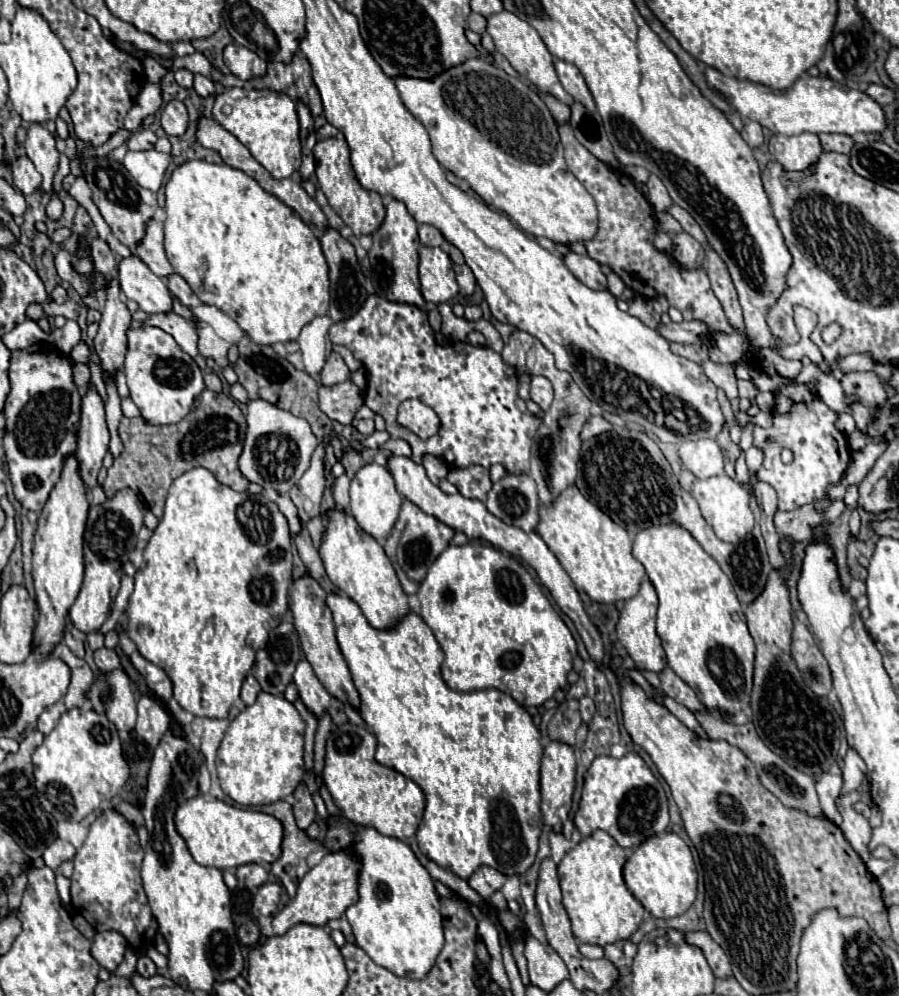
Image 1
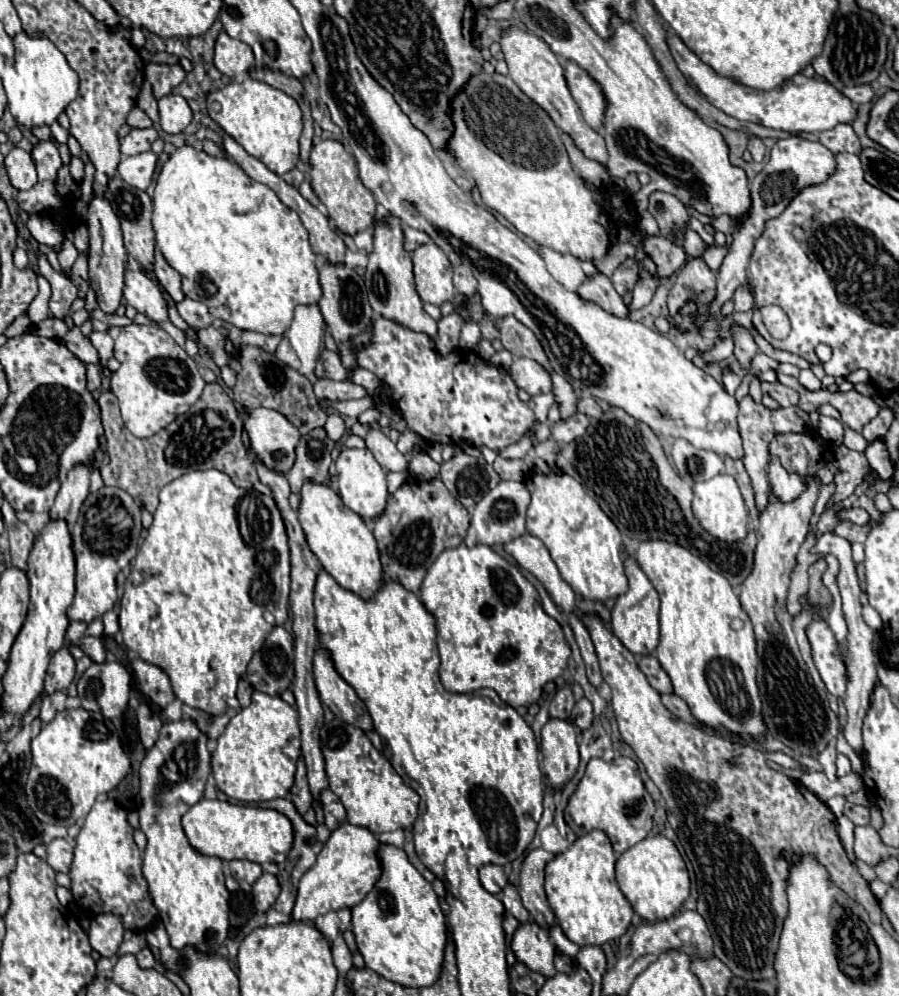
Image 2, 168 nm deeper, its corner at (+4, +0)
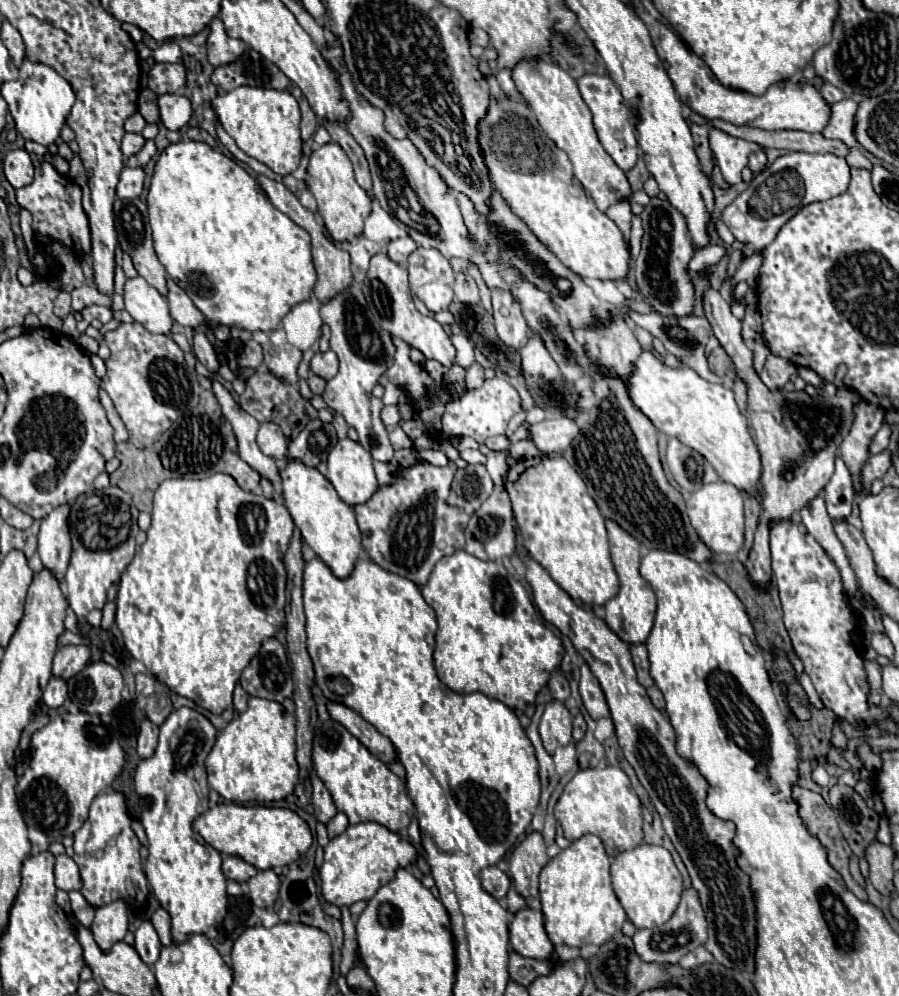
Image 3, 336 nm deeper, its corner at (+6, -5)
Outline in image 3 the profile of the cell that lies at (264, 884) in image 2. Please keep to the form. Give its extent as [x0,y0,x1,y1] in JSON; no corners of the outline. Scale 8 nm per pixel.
[249,870,279,908]

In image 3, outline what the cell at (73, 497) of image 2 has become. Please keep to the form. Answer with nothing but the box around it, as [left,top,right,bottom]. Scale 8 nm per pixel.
[39,504,71,580]

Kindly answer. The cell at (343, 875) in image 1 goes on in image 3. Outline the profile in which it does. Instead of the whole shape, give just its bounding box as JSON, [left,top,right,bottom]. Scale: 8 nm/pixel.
[319,822,415,908]

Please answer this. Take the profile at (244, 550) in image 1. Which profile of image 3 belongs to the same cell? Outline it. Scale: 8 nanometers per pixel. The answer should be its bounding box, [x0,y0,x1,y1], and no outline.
[117,474,295,714]

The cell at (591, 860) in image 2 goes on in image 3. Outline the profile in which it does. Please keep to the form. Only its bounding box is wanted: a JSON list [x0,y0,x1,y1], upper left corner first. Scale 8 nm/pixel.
[539,834,627,946]

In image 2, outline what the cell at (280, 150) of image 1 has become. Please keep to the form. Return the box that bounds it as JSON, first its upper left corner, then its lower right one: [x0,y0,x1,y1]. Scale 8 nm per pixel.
[207,77,303,175]

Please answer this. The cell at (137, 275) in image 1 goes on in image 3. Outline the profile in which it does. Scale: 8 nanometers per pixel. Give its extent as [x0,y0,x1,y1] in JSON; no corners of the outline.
[125,276,173,334]

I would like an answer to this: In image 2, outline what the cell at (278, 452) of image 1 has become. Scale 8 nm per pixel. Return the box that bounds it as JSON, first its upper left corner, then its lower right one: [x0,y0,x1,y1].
[245,409,301,473]

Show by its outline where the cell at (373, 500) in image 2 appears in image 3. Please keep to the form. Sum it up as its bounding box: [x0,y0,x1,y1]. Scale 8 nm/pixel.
[327,438,379,506]

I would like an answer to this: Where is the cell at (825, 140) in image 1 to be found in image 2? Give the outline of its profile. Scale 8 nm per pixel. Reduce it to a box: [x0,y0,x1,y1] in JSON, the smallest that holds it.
[819,123,863,153]

